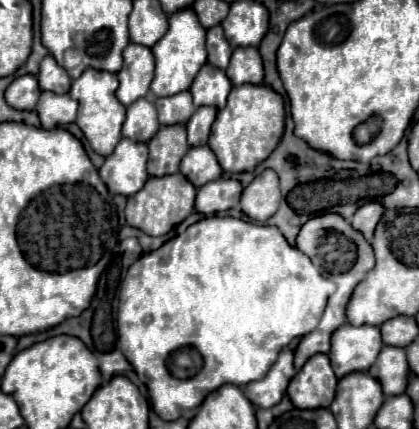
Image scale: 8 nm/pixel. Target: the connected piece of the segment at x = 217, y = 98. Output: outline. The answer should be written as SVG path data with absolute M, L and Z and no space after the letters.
M206 62L200 68L198 76L190 86L196 106L214 106L214 108L226 106L226 98L230 90L232 90L232 82L226 78L226 72L218 70L216 66L210 66L210 62Z

